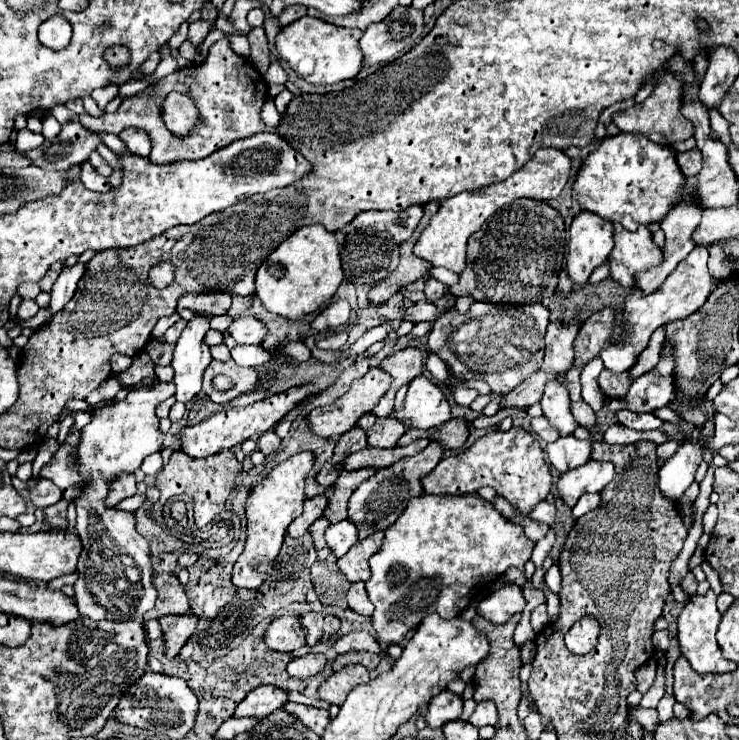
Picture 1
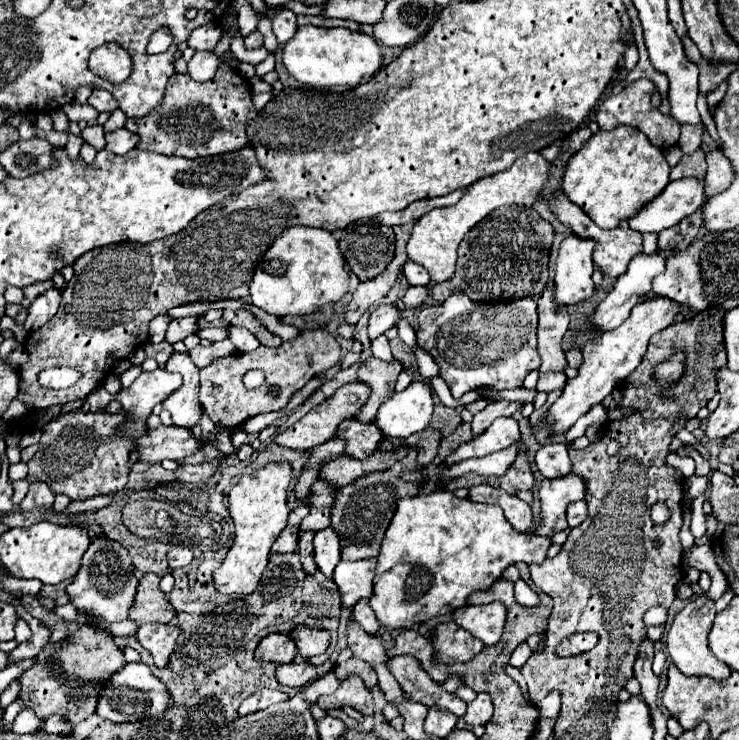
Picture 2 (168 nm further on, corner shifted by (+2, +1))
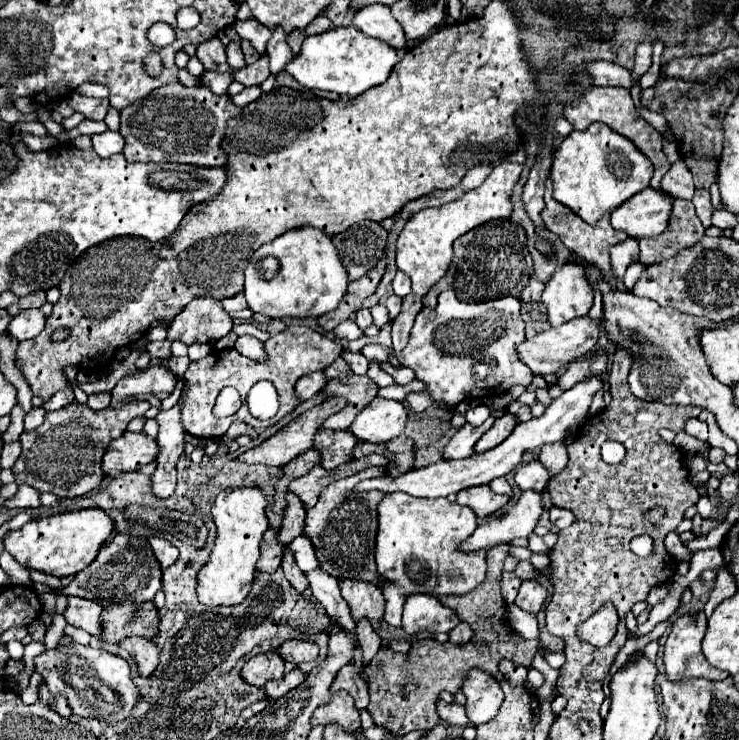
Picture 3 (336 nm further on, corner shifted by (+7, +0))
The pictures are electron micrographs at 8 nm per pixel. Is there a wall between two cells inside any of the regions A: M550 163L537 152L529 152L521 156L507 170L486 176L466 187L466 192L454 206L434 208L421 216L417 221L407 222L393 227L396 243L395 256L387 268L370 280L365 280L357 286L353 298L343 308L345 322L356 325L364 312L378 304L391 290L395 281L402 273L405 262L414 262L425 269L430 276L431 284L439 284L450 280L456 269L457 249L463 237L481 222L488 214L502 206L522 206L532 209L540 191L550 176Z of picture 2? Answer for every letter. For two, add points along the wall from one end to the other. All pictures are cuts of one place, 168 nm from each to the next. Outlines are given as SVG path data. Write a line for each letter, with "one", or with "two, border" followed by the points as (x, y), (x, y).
A: two, border (415, 221), (405, 244), (408, 260)

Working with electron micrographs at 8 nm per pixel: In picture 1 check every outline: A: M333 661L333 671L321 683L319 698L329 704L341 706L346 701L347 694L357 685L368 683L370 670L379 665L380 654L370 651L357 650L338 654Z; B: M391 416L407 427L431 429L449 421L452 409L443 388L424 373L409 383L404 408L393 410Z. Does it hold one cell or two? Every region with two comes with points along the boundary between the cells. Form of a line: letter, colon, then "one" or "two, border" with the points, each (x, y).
A: two, border (369, 670), (357, 662), (346, 664), (335, 672)
B: one

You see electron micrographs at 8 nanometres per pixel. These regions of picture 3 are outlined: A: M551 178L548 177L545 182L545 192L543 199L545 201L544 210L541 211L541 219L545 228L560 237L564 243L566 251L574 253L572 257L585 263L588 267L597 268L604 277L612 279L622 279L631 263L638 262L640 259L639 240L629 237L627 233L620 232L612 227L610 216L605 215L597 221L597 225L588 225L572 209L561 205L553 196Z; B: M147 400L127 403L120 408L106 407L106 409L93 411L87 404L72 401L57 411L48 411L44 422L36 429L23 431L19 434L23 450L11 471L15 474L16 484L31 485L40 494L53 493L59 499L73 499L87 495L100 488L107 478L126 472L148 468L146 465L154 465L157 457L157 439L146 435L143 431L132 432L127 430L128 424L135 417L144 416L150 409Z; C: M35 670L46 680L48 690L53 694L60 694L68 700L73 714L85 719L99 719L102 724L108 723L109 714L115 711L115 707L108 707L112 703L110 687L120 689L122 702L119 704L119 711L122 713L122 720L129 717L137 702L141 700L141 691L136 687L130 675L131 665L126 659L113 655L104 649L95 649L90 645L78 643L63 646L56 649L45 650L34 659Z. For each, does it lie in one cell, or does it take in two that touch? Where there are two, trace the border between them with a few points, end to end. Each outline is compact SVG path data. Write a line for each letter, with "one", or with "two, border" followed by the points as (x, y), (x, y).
A: two, border (628, 237), (614, 244), (608, 250), (612, 276)
B: two, border (127, 430), (118, 436), (103, 453), (101, 466), (103, 473), (107, 477)
C: one

